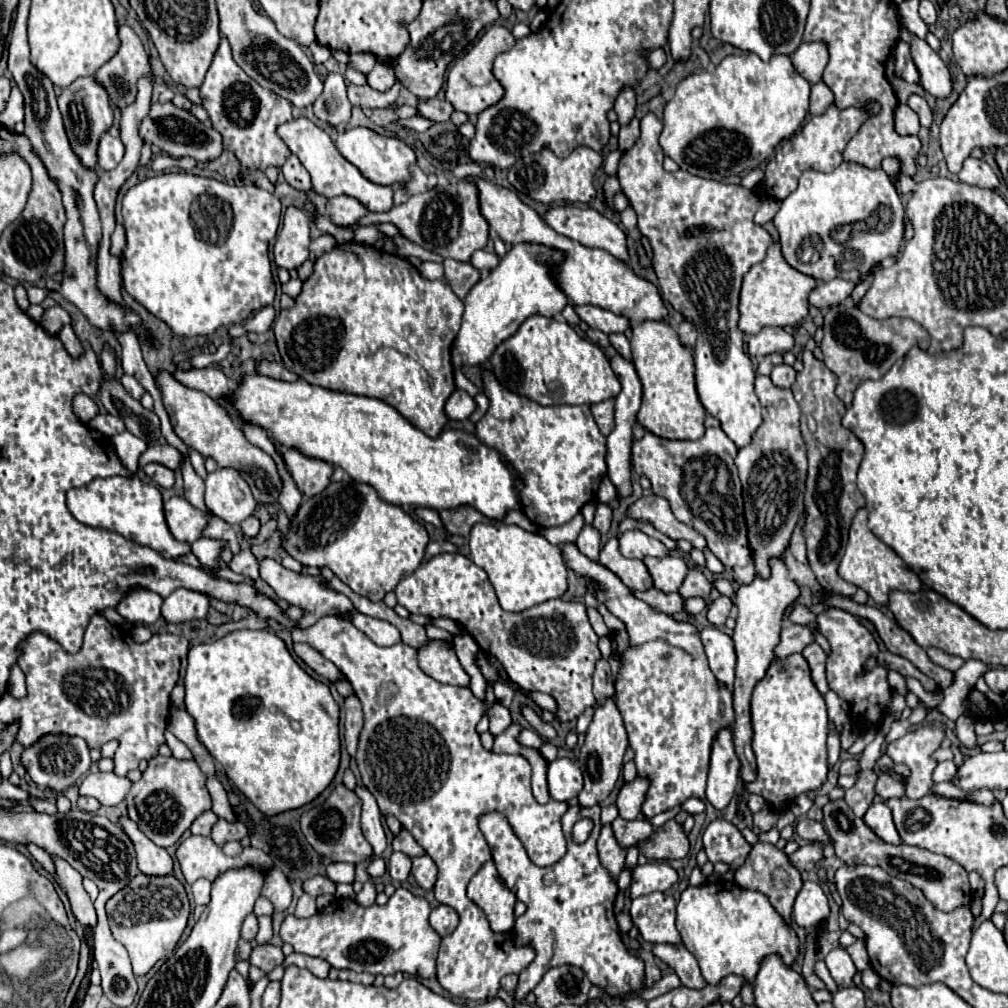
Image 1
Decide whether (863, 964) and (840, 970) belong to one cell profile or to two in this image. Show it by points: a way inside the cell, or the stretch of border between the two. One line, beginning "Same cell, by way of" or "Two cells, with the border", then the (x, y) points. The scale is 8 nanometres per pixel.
Two cells, with the border (845, 945), (845, 950), (847, 950), (849, 956), (851, 956), (851, 958), (853, 959), (853, 962), (855, 963), (855, 966), (857, 967), (858, 971)

